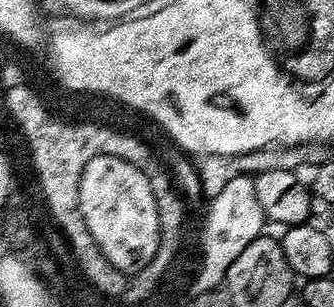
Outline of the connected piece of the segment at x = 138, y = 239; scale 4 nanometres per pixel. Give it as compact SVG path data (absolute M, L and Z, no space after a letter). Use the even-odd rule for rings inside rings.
M97 155L89 159L79 180L79 213L83 216L85 228L91 233L91 240L97 243L113 267L122 271L136 271L153 259L159 245L157 204L154 203L149 179L133 163L113 155Z

